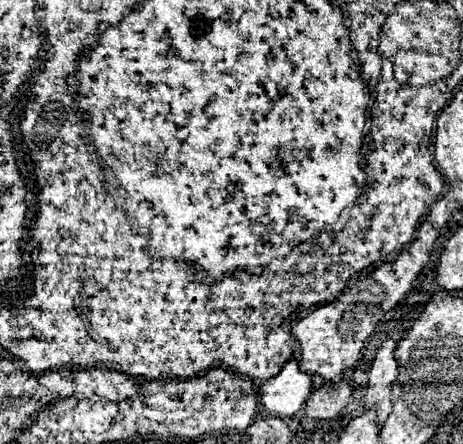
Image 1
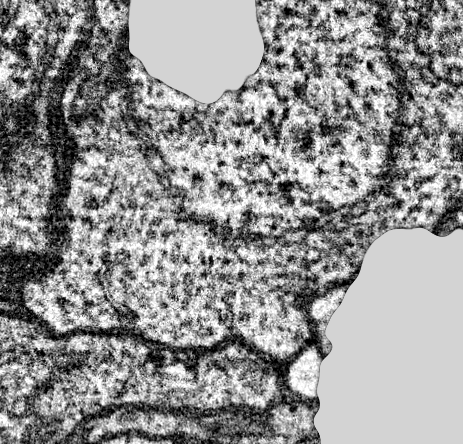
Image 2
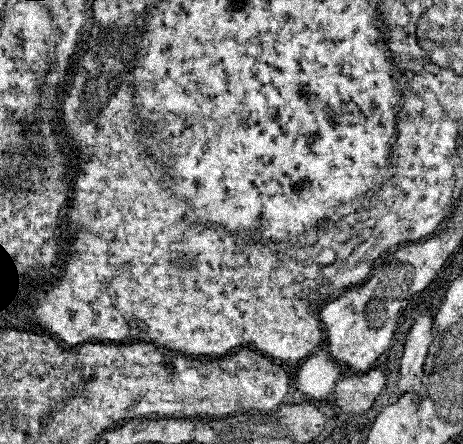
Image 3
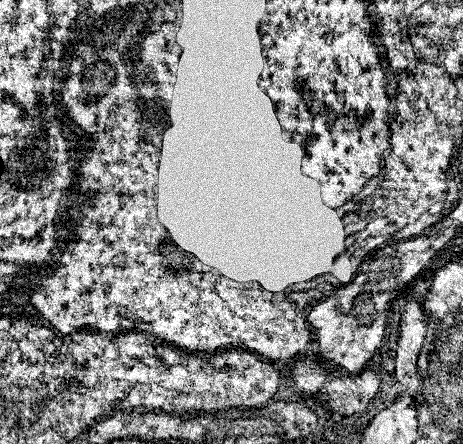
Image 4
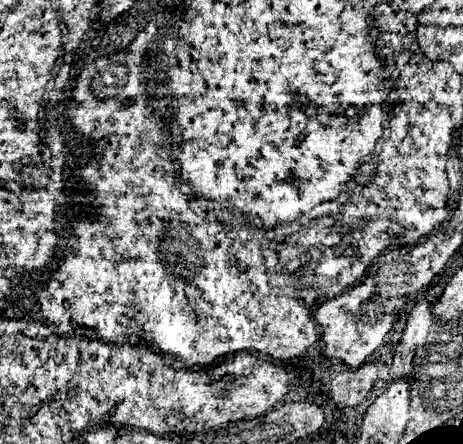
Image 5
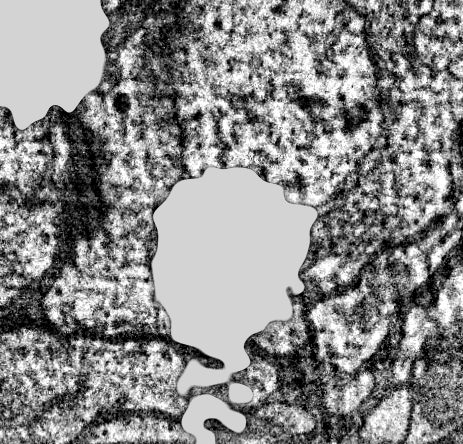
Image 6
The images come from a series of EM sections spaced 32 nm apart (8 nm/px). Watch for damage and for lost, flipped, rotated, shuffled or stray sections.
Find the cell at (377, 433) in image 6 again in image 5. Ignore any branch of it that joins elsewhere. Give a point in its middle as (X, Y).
(385, 421)

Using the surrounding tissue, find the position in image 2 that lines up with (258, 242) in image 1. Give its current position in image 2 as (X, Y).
(274, 216)

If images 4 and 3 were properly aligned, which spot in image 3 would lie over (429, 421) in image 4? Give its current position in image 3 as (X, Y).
(433, 414)

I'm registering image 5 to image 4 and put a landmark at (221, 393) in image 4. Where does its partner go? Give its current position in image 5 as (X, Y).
(219, 408)

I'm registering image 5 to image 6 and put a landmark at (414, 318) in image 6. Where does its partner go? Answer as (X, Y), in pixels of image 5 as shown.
(419, 312)

